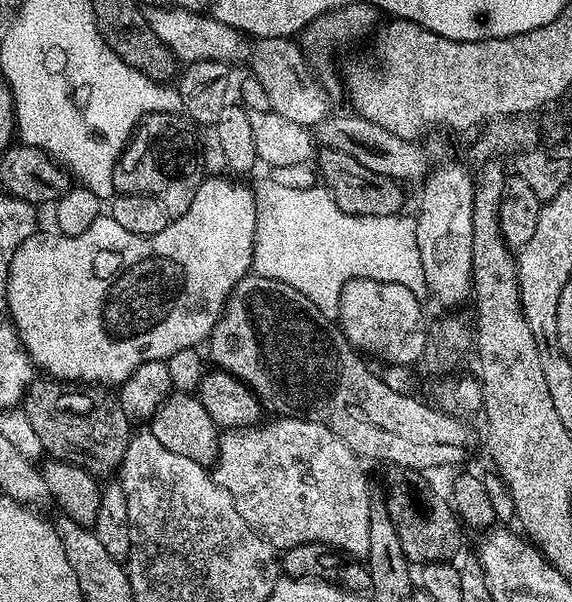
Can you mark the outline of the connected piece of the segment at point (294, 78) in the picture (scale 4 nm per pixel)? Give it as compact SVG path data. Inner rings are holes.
M286 36L257 39L252 45L250 72L265 87L272 111L282 114L282 118L290 118L290 122L314 126L322 122L322 118L330 115L328 92L320 85L315 70L308 65L303 50L295 44L296 42L295 39Z

